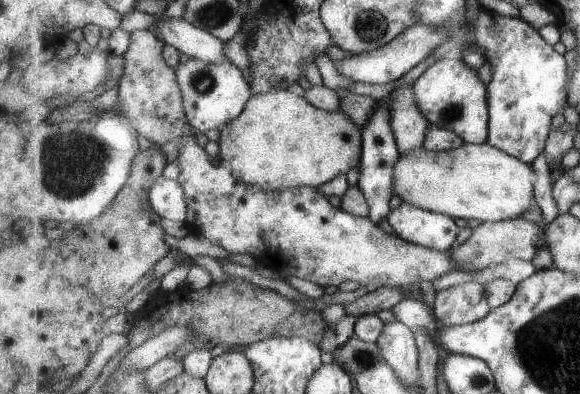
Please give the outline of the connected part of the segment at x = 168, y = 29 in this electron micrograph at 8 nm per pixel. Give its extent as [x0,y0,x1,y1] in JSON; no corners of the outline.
[154,17,229,63]

